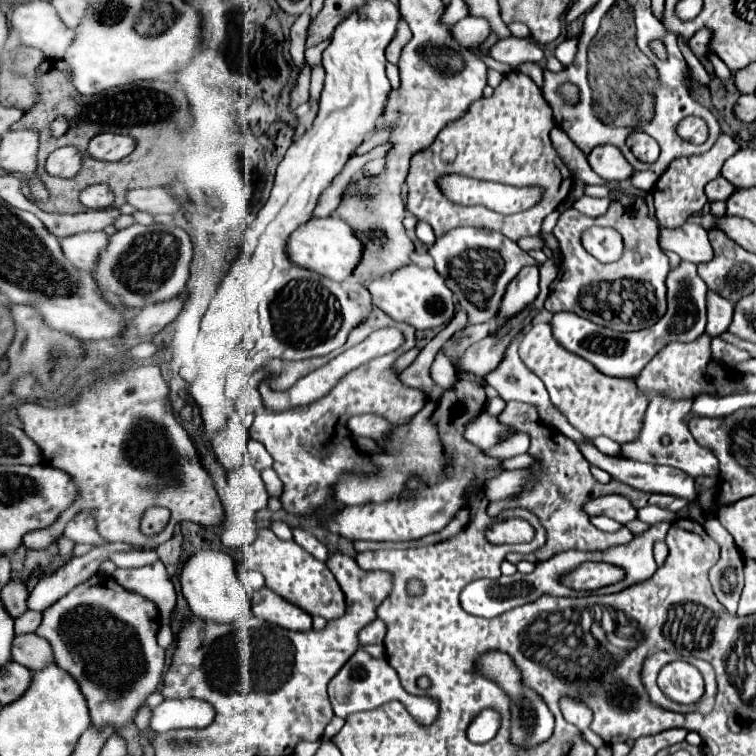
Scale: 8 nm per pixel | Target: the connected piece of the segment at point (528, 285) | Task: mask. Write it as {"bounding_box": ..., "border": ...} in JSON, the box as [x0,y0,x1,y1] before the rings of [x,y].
{"bounding_box":[495,268,539,328],"border":[[[523,268],[515,280],[507,286],[507,292],[503,294],[503,304],[499,306],[495,328],[503,326],[509,318],[519,314],[527,304],[531,304],[539,294],[539,270],[537,268]]]}

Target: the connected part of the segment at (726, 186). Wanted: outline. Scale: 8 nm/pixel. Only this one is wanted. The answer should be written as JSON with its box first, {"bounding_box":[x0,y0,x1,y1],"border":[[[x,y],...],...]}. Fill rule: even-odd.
{"bounding_box":[705,176,735,202],"border":[[[717,176],[715,180],[711,180],[707,184],[705,192],[707,192],[707,196],[709,196],[711,202],[715,202],[715,200],[727,200],[735,192],[735,186],[729,184],[729,180],[725,180],[723,176]]]}

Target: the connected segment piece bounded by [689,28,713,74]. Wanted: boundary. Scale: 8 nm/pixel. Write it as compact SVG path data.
M701 28L701 30L697 30L697 32L689 38L689 46L691 46L693 54L703 62L703 66L707 68L707 72L713 74L713 66L711 66L711 62L707 60L707 46L709 46L709 40L711 40L711 30Z

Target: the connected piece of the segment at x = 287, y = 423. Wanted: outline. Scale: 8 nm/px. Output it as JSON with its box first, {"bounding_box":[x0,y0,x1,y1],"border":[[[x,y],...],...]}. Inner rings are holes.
{"bounding_box":[251,306,427,514],"border":[[[373,306],[369,318],[349,332],[347,342],[339,350],[335,350],[327,356],[319,356],[319,358],[269,360],[267,364],[263,364],[263,368],[259,368],[259,372],[255,372],[255,376],[251,378],[251,388],[253,388],[251,390],[251,400],[253,400],[253,406],[255,406],[255,422],[253,422],[253,428],[251,428],[251,438],[259,440],[275,460],[273,470],[277,472],[277,476],[285,484],[285,490],[283,490],[283,496],[281,496],[281,504],[283,504],[285,512],[311,514],[311,512],[317,512],[317,510],[325,510],[335,502],[333,486],[337,484],[337,480],[343,472],[373,474],[377,470],[369,462],[369,458],[357,450],[357,446],[351,438],[351,432],[347,428],[347,420],[355,414],[369,412],[369,410],[391,410],[391,424],[407,424],[425,406],[427,396],[421,390],[405,386],[399,380],[399,372],[393,366],[393,362],[413,346],[415,346],[415,328],[405,324],[405,322],[395,322],[383,310]],[[385,326],[395,326],[405,334],[405,344],[397,352],[373,358],[373,360],[365,362],[363,366],[351,370],[323,398],[319,398],[319,400],[315,400],[307,406],[297,406],[297,408],[291,408],[291,410],[273,412],[263,404],[263,400],[257,392],[257,386],[259,386],[261,380],[271,378],[269,380],[271,390],[285,392],[299,378],[303,378],[305,374],[321,368],[331,358],[335,358],[341,352],[345,352],[347,348],[359,344],[373,330],[379,330],[379,328],[385,328]]]}

